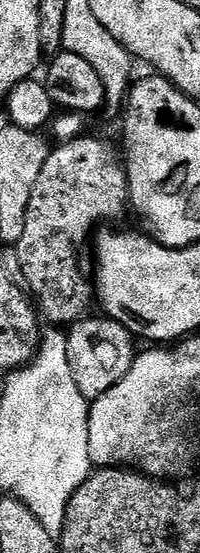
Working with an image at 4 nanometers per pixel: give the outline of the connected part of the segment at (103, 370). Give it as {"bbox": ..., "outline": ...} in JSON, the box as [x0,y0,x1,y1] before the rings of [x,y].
{"bbox":[66,319,137,399],"outline":[[[110,319],[91,320],[76,321],[66,334],[67,358],[71,361],[73,383],[77,383],[81,395],[88,399],[107,393],[109,387],[116,385],[127,374],[137,356],[137,349],[131,346],[133,334],[130,329]]]}

